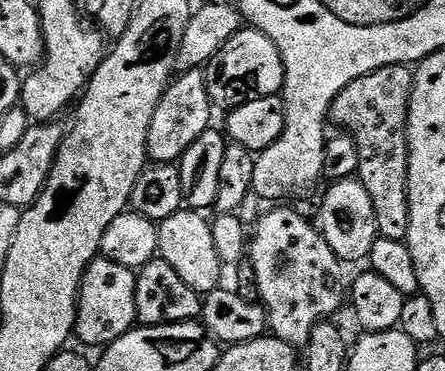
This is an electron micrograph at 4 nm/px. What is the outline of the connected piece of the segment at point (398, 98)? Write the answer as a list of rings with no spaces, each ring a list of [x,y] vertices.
[[[387,65],[354,79],[336,96],[330,110],[331,124],[340,125],[343,132],[356,140],[360,149],[358,179],[370,191],[379,236],[407,242],[410,231],[410,203],[408,202],[408,104],[412,94],[413,70],[406,65]]]

